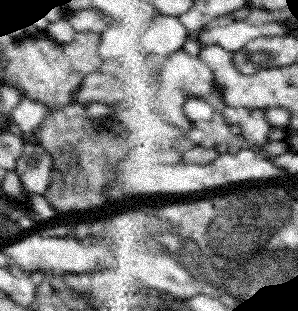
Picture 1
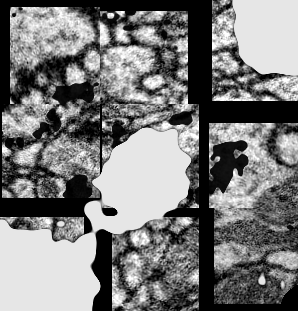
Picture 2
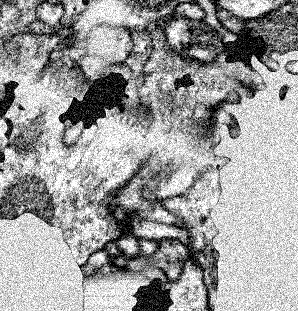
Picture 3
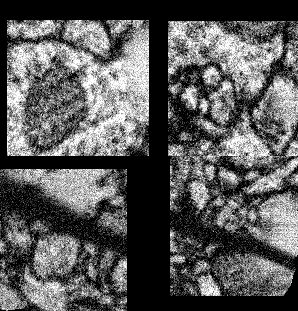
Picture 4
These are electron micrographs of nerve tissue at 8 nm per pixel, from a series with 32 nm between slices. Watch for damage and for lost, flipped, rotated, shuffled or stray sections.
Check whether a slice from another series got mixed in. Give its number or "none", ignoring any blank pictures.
none

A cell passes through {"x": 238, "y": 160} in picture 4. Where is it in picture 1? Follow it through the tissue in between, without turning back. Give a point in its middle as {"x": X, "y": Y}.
{"x": 183, "y": 76}

